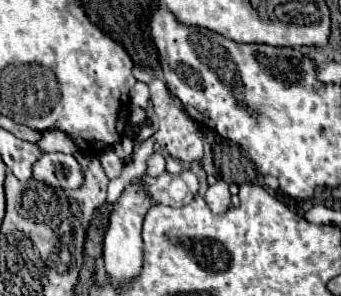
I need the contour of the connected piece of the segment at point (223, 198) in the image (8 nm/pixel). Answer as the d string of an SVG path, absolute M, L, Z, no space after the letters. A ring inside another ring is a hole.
M216 181L212 187L206 191L206 203L212 213L224 213L230 207L230 191L226 181Z

